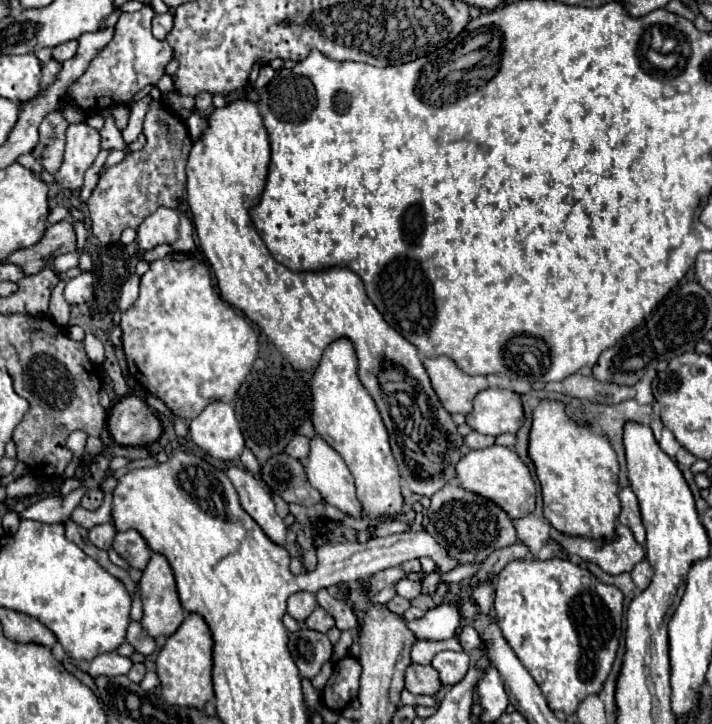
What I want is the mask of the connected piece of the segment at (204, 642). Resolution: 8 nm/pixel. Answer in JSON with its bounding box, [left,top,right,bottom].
[156,614,214,708]

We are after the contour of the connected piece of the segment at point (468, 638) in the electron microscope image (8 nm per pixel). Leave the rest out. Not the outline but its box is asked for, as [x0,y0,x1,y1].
[458,626,482,652]

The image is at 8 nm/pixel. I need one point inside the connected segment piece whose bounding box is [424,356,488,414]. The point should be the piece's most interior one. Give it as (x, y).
(457, 390)

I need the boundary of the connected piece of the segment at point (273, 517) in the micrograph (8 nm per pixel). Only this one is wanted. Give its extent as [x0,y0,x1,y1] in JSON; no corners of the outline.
[226,468,286,546]

